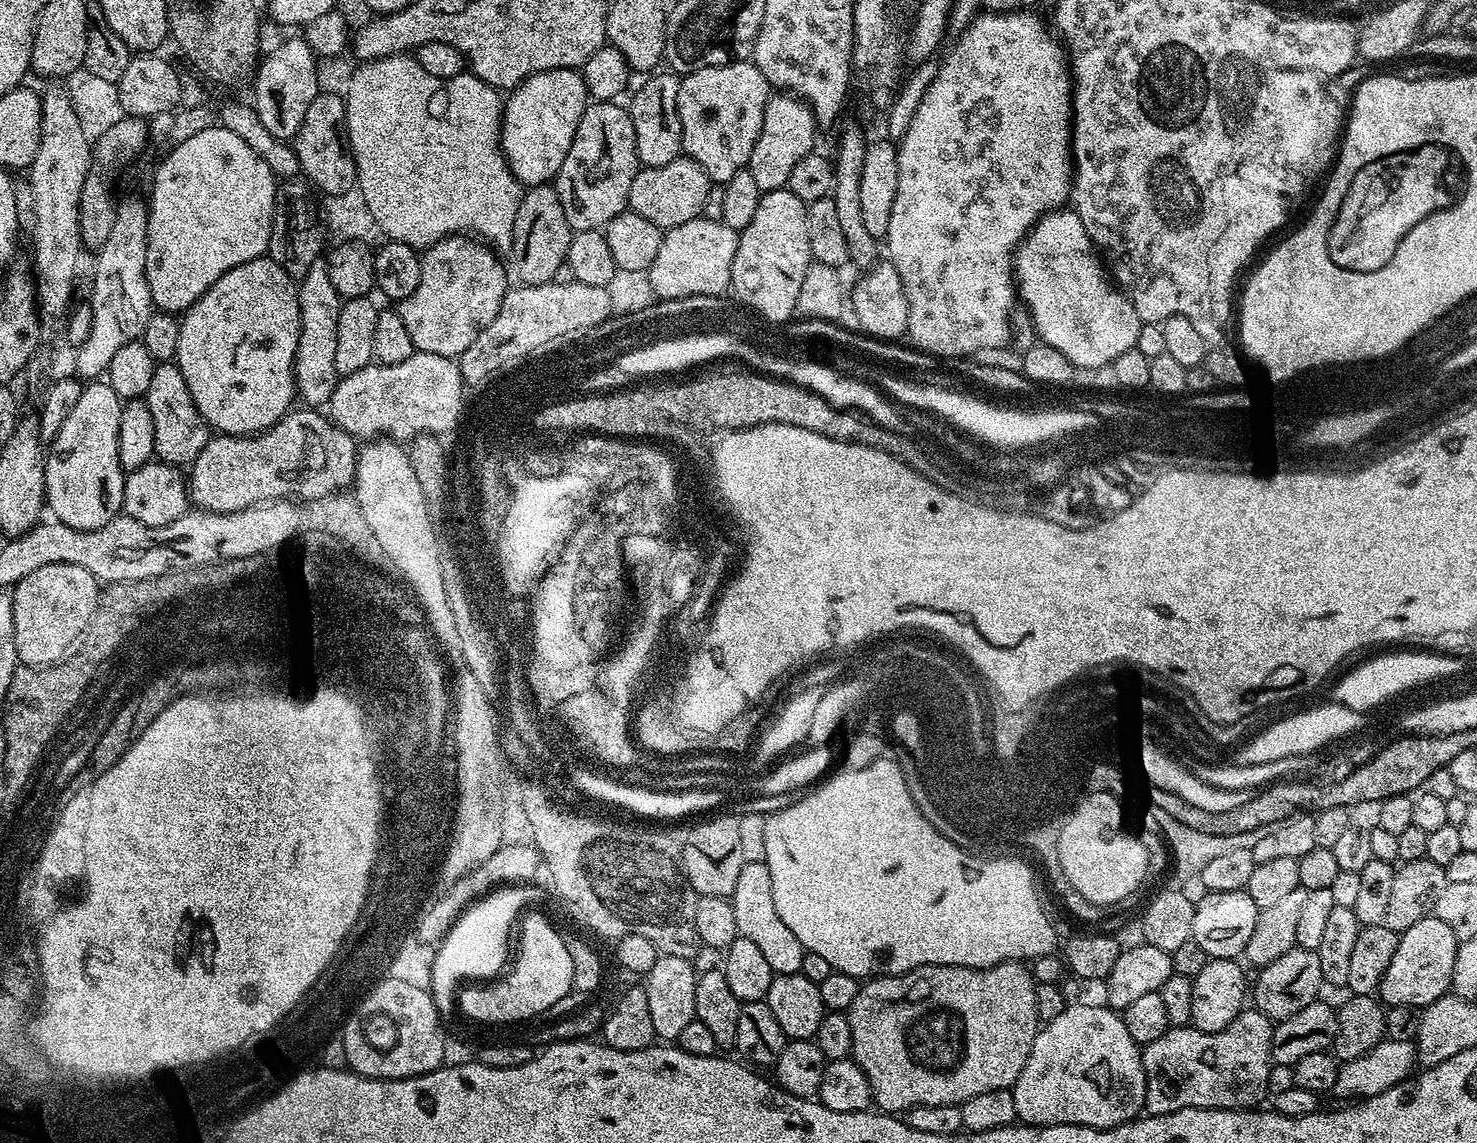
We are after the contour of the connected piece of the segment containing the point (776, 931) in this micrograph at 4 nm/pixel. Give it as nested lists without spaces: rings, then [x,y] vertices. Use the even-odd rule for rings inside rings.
[[[745,862],[742,874],[738,874],[738,886],[734,886],[734,894],[730,897],[734,906],[734,919],[738,922],[740,935],[750,938],[759,952],[766,957],[770,970],[777,976],[800,972],[805,949],[798,938],[794,938],[794,930],[782,922],[778,914],[778,906],[774,906],[774,882],[770,882],[770,870],[764,862]]]

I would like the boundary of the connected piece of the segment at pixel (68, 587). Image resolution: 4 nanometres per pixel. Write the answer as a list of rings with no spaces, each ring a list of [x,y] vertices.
[[[54,562],[34,570],[34,574],[26,574],[26,578],[14,585],[11,594],[20,664],[29,668],[46,668],[65,659],[77,647],[80,638],[89,631],[93,616],[101,604],[102,584],[90,570],[82,566],[70,562]]]

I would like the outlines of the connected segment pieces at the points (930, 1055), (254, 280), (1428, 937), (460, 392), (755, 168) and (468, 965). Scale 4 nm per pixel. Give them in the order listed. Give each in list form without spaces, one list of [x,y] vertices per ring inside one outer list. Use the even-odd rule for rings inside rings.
[[[1005,960],[1002,964],[992,964],[989,968],[963,968],[957,964],[924,964],[921,968],[912,968],[897,976],[874,976],[865,979],[858,990],[858,998],[848,1007],[847,1017],[850,1031],[854,1034],[851,1059],[855,1060],[872,1087],[872,1099],[875,1107],[885,1114],[903,1114],[914,1106],[946,1106],[947,1104],[965,1104],[974,1094],[986,1094],[986,1090],[1011,1089],[1026,1058],[1030,1058],[1030,1046],[1042,1021],[1036,1009],[1036,981],[1023,963]]]
[[[261,258],[242,262],[242,266],[234,266],[198,302],[190,305],[188,311],[183,313],[180,320],[180,333],[178,334],[178,350],[176,351],[175,364],[182,370],[182,378],[186,378],[186,386],[190,386],[190,398],[194,398],[194,406],[202,414],[202,418],[208,423],[209,429],[226,436],[255,436],[257,432],[264,432],[273,428],[277,422],[293,411],[298,400],[298,389],[296,386],[296,351],[300,349],[300,293],[297,281],[291,280],[271,258]]]
[[[1431,914],[1423,916],[1400,933],[1398,950],[1394,950],[1394,958],[1386,966],[1386,974],[1382,974],[1379,999],[1388,1006],[1414,1006],[1423,1010],[1438,998],[1449,995],[1457,947],[1454,930],[1446,922]]]
[[[415,352],[412,359],[397,364],[367,364],[362,370],[343,377],[337,383],[330,401],[331,419],[352,436],[363,438],[396,438],[399,432],[429,433],[433,429],[454,427],[461,423],[460,411],[466,405],[466,385],[459,363],[453,357]]]
[[[776,94],[769,99],[766,114],[762,118],[762,134],[758,134],[758,142],[754,142],[746,169],[754,174],[761,193],[787,185],[790,170],[794,170],[794,165],[817,147],[816,132],[816,119],[803,99],[792,94]]]
[[[512,886],[496,888],[465,909],[447,936],[439,942],[436,957],[433,960],[431,989],[432,1001],[435,1002],[437,1009],[445,1010],[444,1008],[450,1007],[451,1004],[453,1007],[454,993],[461,982],[487,981],[505,967],[510,956],[508,935],[511,932],[513,935],[514,925],[517,923],[514,914],[522,914],[514,910],[514,904],[516,902],[512,896]],[[459,980],[464,981],[459,982]]]

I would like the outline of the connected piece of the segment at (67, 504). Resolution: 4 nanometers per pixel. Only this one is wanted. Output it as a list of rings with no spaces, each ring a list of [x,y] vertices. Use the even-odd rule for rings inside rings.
[[[92,382],[82,390],[82,398],[66,416],[62,430],[51,441],[50,451],[44,466],[44,494],[47,507],[61,524],[78,530],[94,531],[104,527],[116,516],[121,515],[124,506],[125,471],[118,458],[118,422],[122,401],[107,382]]]

